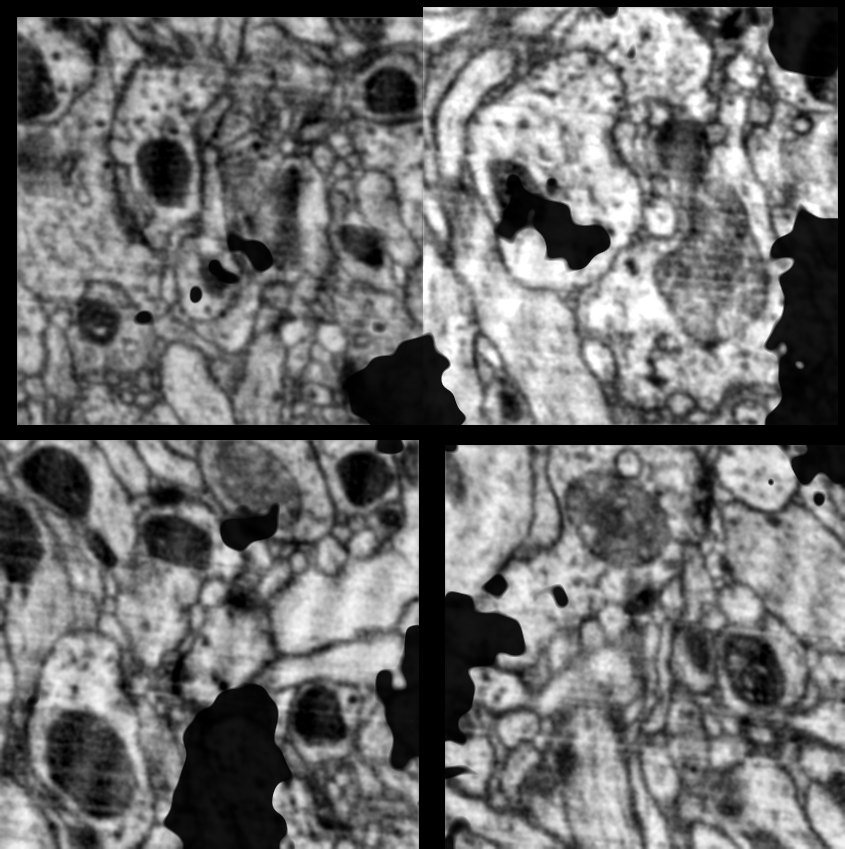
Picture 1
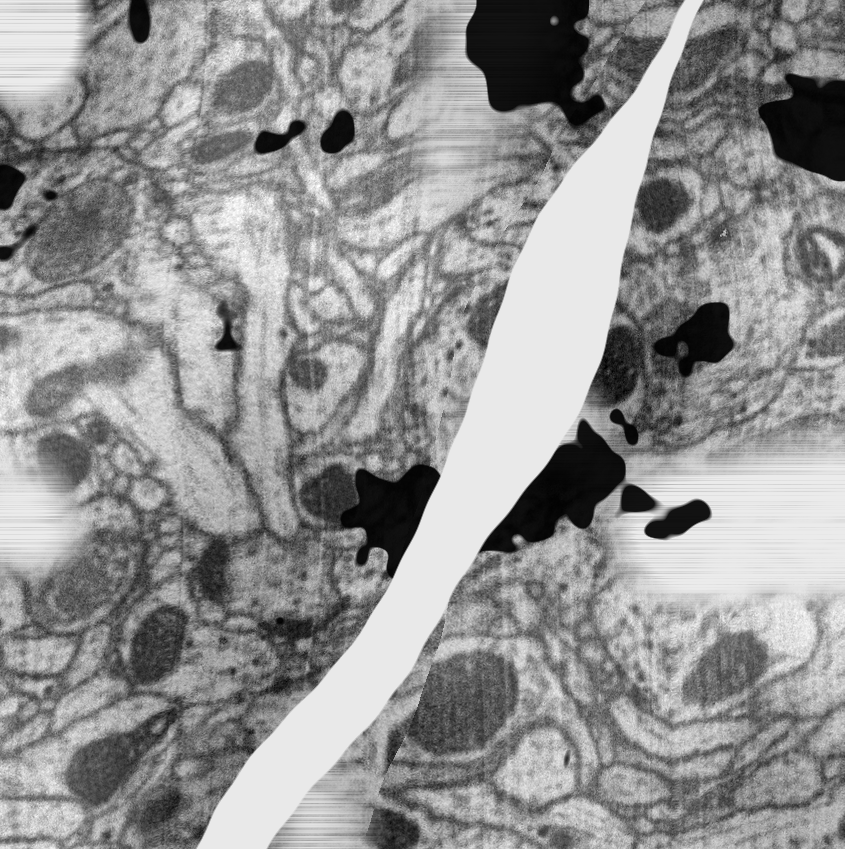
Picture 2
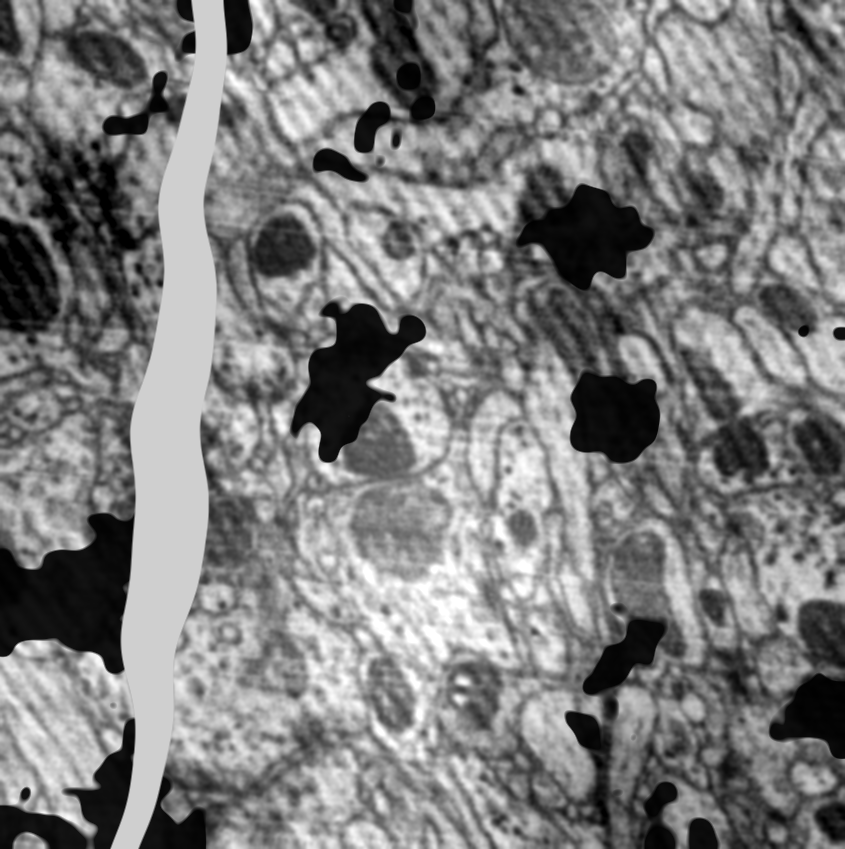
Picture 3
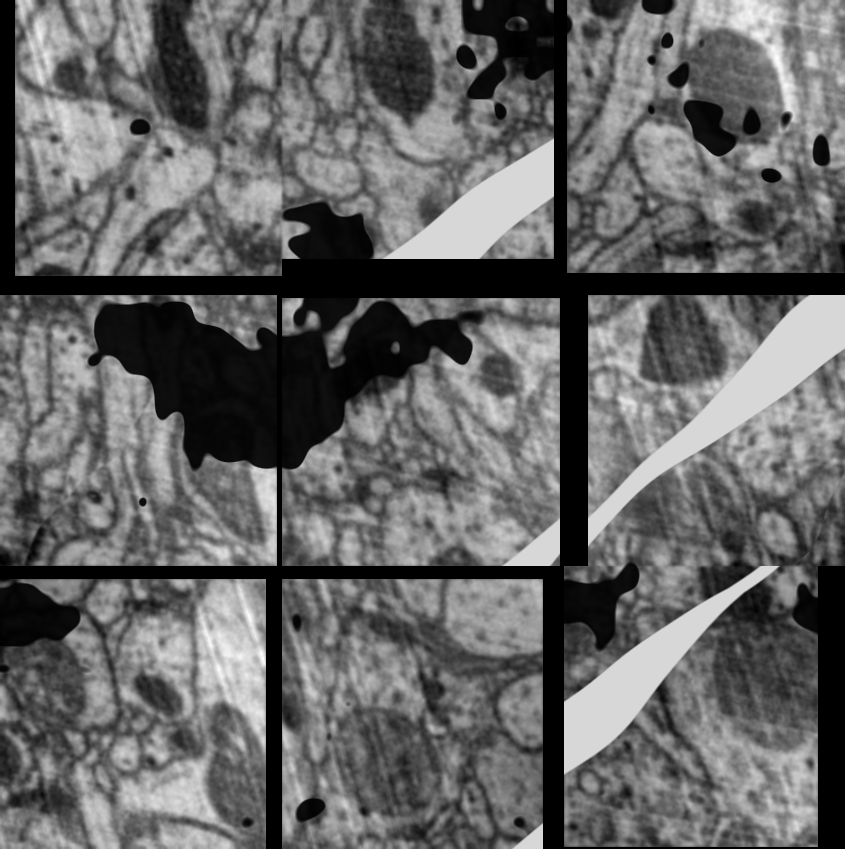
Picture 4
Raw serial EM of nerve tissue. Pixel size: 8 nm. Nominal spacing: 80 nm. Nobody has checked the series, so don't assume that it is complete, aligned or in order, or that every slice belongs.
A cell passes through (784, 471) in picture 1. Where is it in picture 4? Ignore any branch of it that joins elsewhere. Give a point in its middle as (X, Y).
(534, 708)

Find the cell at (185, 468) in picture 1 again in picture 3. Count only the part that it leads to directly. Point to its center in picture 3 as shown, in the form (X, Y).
(111, 3)

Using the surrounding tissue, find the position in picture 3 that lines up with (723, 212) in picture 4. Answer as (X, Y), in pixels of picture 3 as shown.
(7, 408)

